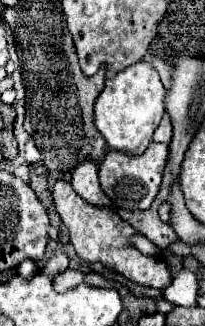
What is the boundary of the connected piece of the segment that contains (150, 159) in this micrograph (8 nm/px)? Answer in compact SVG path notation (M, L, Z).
M152 143L144 155L130 157L118 151L108 151L102 165L100 165L100 185L102 191L114 201L120 209L150 209L154 197L160 191L164 165L168 159L168 145Z

